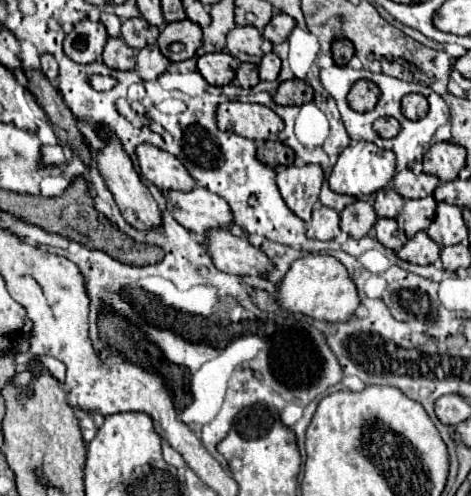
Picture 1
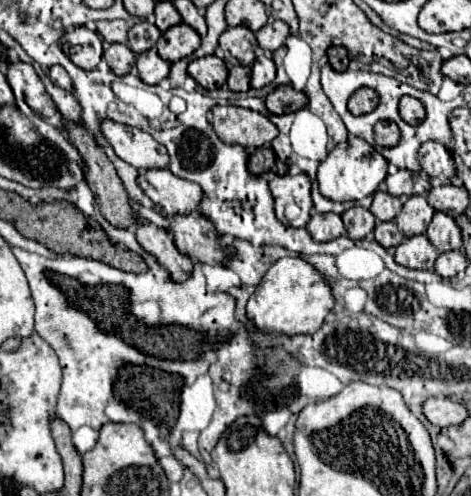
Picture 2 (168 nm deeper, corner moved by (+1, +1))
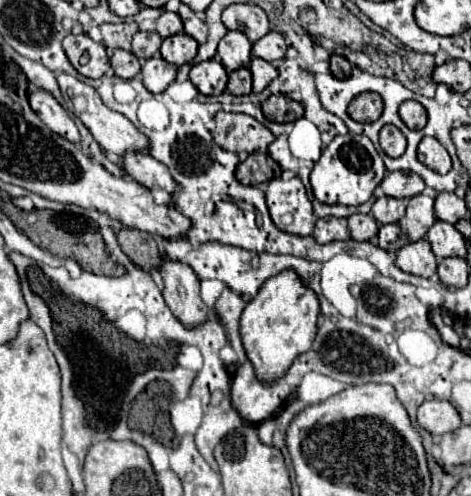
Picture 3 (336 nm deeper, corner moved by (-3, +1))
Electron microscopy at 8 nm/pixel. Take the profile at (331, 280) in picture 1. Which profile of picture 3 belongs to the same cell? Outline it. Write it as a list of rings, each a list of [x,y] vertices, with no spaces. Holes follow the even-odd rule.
[[[284,270],[274,278],[266,280],[256,298],[248,302],[240,318],[240,336],[248,360],[254,366],[256,378],[260,382],[276,382],[282,378],[292,362],[310,350],[316,338],[316,320],[320,316],[318,296],[298,282],[298,274],[294,270]]]

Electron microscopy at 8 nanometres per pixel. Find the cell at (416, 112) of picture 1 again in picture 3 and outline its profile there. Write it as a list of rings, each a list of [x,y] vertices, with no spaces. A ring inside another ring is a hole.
[[[406,100],[400,106],[400,118],[408,128],[414,128],[414,130],[422,130],[426,126],[426,110],[416,100]]]

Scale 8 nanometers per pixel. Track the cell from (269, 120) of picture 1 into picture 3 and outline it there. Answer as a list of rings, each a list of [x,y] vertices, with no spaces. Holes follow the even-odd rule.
[[[220,110],[214,116],[214,142],[228,152],[266,152],[274,134],[248,114],[230,114]]]

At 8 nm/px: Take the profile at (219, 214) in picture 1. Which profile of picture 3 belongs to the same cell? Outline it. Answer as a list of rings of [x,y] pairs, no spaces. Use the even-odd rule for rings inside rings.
[[[126,152],[120,158],[122,168],[126,174],[130,174],[138,184],[152,188],[152,186],[162,186],[166,192],[174,192],[174,180],[170,178],[170,172],[162,162],[152,158],[146,152]]]

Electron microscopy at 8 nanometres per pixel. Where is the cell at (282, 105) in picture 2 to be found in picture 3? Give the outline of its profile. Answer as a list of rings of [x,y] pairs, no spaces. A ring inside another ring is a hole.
[[[284,94],[270,96],[262,104],[262,112],[272,122],[296,122],[304,114],[302,104],[294,102],[290,96],[284,96]]]

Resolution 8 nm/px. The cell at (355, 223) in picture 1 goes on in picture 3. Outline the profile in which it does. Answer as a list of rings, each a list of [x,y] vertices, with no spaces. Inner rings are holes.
[[[352,214],[348,218],[348,230],[350,230],[352,240],[368,242],[368,240],[376,238],[378,222],[374,220],[372,214]]]

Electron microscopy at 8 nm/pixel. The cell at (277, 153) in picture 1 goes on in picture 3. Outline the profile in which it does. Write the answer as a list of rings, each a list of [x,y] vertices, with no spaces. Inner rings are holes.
[[[250,154],[236,168],[236,180],[244,186],[258,186],[280,176],[280,166],[268,154]]]

